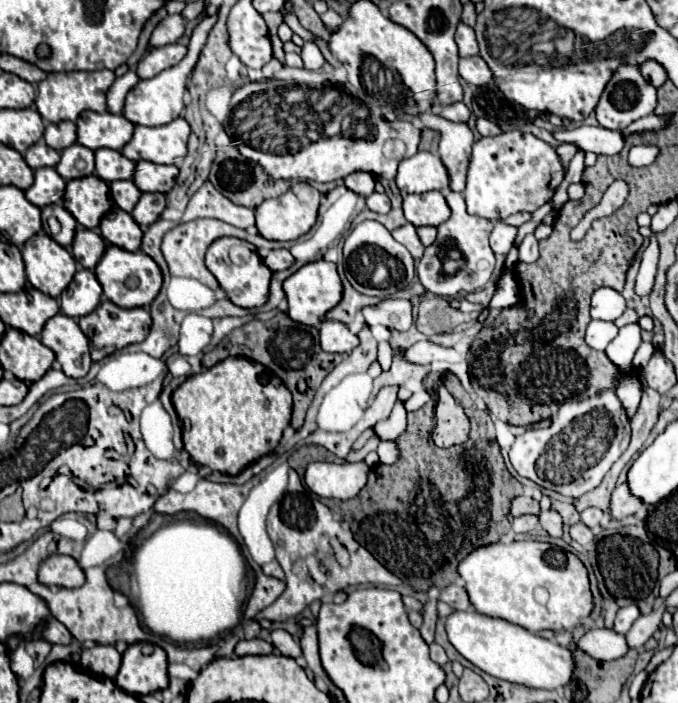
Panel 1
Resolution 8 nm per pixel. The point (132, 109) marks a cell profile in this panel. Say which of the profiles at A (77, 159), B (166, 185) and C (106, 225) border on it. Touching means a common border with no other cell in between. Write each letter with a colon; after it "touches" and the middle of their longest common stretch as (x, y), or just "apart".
A: apart
B: apart
C: apart

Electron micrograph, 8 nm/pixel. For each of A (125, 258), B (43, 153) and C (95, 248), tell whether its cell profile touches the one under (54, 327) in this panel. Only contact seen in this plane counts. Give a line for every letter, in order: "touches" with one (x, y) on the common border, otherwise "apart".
A: apart
B: apart
C: apart

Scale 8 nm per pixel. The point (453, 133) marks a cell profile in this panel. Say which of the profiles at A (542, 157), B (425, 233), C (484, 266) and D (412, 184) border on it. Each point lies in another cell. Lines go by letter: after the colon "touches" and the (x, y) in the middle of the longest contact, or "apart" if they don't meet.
A: touches (468, 166)
B: apart
C: touches (455, 190)
D: touches (446, 168)

